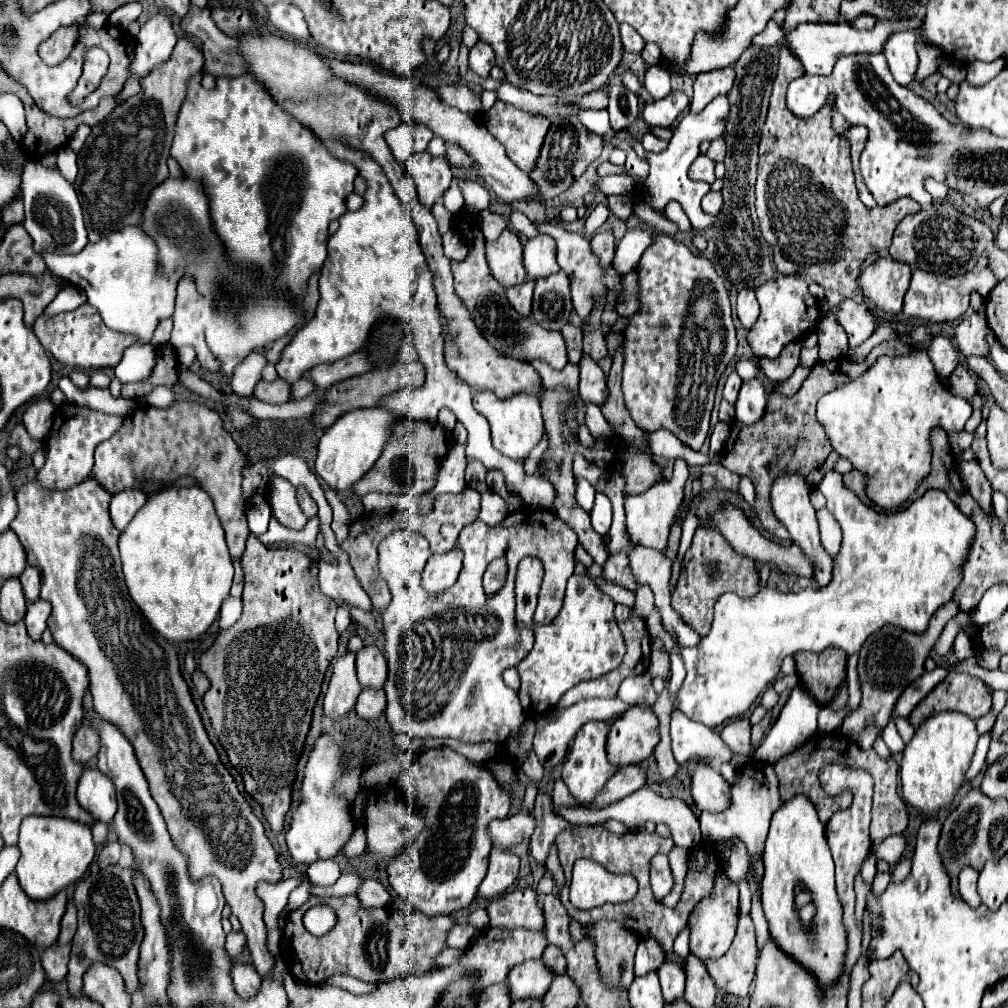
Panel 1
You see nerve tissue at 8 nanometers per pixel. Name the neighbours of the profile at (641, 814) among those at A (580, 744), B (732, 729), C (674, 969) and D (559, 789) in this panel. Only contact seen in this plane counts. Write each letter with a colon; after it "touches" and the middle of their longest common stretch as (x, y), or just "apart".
A: touches (583, 806)
B: apart
C: apart
D: touches (563, 805)

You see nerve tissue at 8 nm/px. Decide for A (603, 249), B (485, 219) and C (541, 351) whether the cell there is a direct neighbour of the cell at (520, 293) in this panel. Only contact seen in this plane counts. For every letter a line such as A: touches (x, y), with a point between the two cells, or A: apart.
A: apart
B: apart
C: touches (513, 307)

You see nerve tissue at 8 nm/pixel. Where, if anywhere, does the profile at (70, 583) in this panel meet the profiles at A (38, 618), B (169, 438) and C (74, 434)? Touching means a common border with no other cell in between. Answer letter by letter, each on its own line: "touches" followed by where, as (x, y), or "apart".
A: touches (51, 609)
B: touches (101, 484)
C: touches (61, 489)

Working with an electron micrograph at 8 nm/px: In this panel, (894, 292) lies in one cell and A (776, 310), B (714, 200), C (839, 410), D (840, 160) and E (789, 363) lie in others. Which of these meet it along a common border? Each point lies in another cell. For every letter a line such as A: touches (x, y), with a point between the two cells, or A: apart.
A: apart
B: apart
C: apart
D: touches (860, 286)
E: apart

